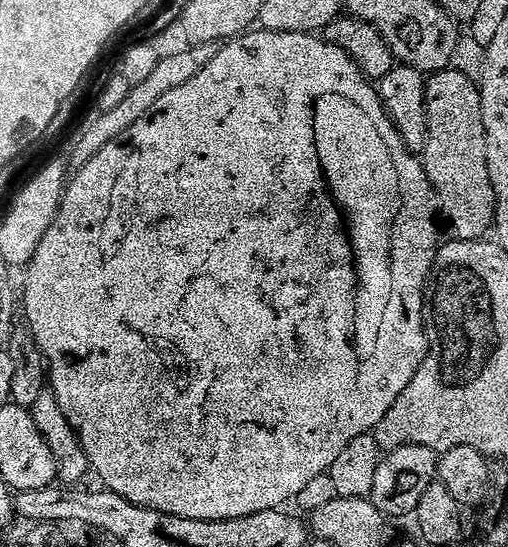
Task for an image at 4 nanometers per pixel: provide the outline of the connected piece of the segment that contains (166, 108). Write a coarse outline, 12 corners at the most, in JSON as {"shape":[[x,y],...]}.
{"shape":[[250,31],[67,184],[90,468],[281,510],[414,382],[440,210]]}

